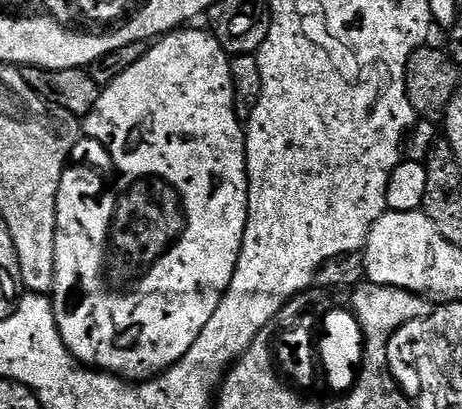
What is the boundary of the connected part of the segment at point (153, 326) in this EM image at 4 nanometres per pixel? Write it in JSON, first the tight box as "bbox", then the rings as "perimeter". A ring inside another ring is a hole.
{"bbox":[51,29,249,381],"perimeter":[[[178,29],[170,31],[167,35],[160,36],[160,38],[146,50],[145,55],[139,57],[139,61],[135,61],[135,65],[128,67],[123,74],[115,77],[115,81],[111,81],[108,85],[101,88],[101,95],[95,101],[91,113],[84,116],[83,131],[86,131],[95,142],[102,143],[102,145],[105,146],[105,151],[109,154],[109,159],[113,162],[114,169],[117,170],[121,176],[119,176],[110,187],[100,187],[99,184],[93,183],[91,176],[85,175],[83,168],[69,165],[66,166],[63,177],[59,181],[59,193],[57,194],[57,232],[55,233],[55,257],[53,258],[53,289],[51,298],[53,301],[55,321],[57,322],[57,328],[63,339],[63,345],[77,358],[77,362],[84,363],[85,366],[92,367],[99,371],[107,371],[110,375],[117,375],[120,379],[130,381],[152,379],[154,375],[159,375],[171,365],[178,363],[183,357],[183,353],[187,353],[187,349],[191,349],[191,345],[195,345],[195,337],[199,337],[199,333],[203,333],[203,325],[207,325],[207,321],[211,321],[215,309],[219,309],[219,301],[223,297],[227,285],[231,285],[231,277],[235,273],[235,265],[239,261],[239,253],[243,245],[243,233],[247,225],[247,213],[249,212],[249,178],[247,177],[247,161],[245,160],[245,132],[243,130],[242,120],[237,118],[237,114],[233,108],[233,82],[231,81],[231,73],[229,72],[230,56],[225,54],[225,50],[219,45],[217,38],[208,30],[189,30],[193,29]]]}

